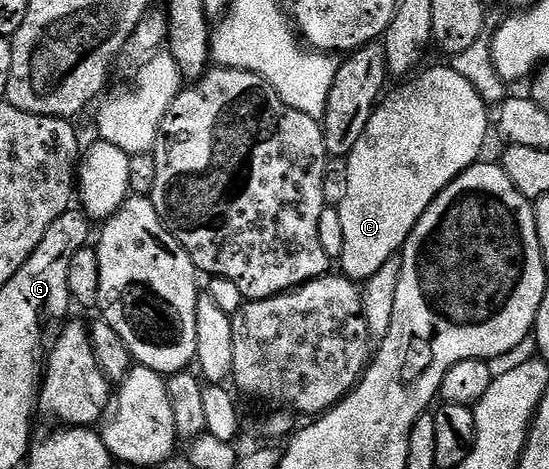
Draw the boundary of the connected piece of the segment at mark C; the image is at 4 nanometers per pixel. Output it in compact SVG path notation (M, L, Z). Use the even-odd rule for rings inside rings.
M448 64L427 69L416 78L417 85L405 85L393 94L390 92L374 108L367 131L363 131L363 139L355 143L355 151L347 158L345 194L339 203L343 225L343 251L339 264L340 272L350 281L364 283L377 271L386 268L392 262L389 260L392 257L394 260L404 249L406 239L427 207L431 207L431 203L460 173L482 160L481 152L485 149L489 129L491 133L490 106L471 82Z

